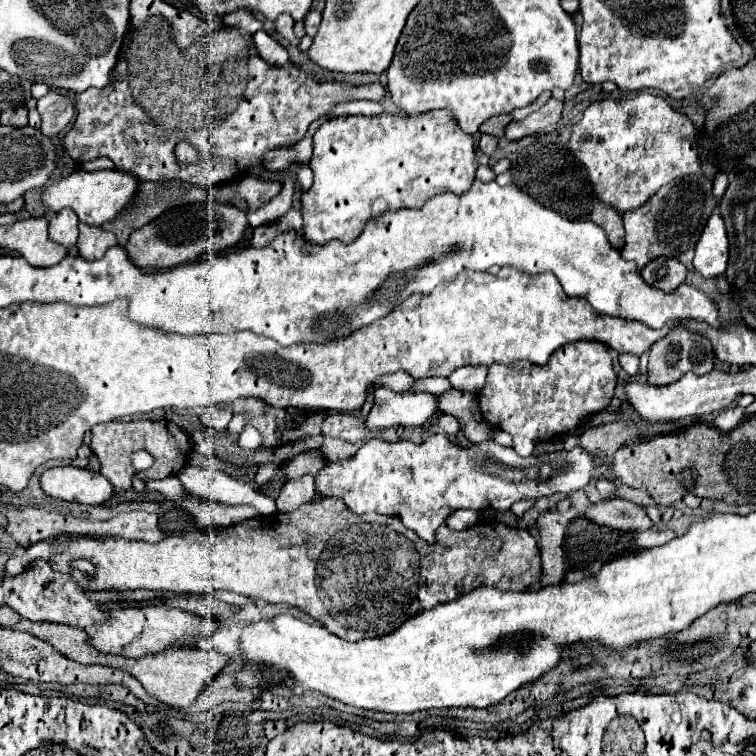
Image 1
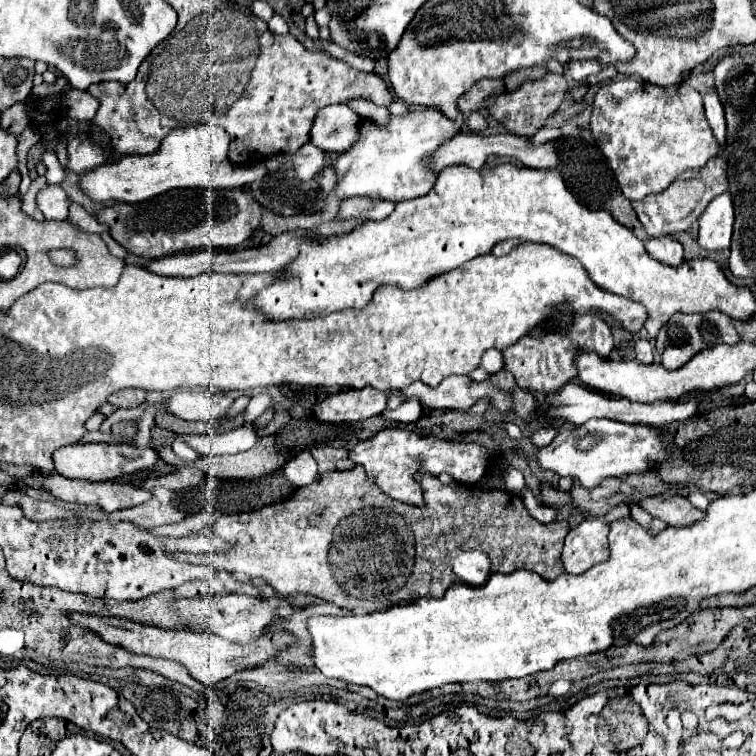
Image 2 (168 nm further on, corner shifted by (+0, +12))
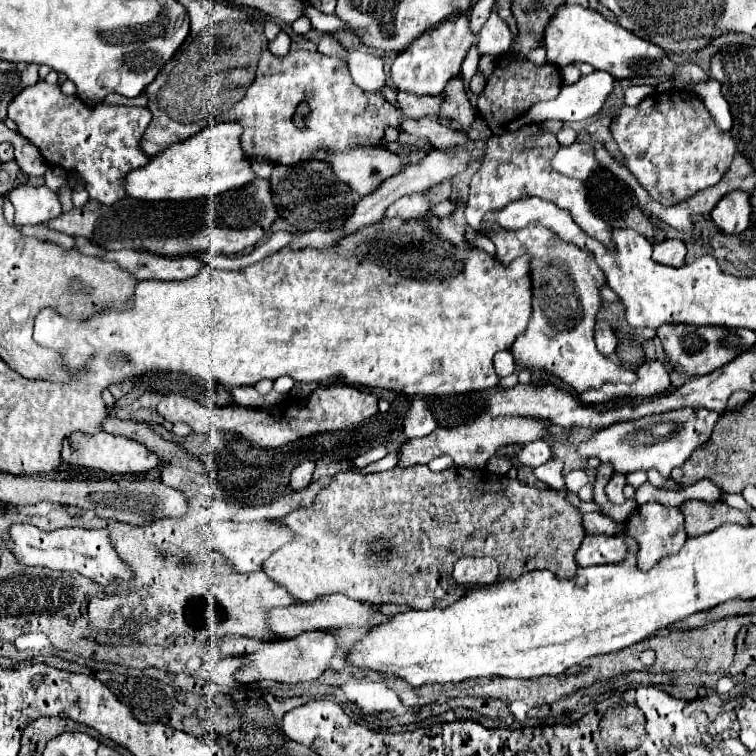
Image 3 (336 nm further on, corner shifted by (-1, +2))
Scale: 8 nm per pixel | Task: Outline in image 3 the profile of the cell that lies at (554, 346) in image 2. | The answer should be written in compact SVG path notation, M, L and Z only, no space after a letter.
M598 320L596 326L594 326L594 342L596 342L596 348L600 354L604 356L610 356L614 350L616 350L616 336L610 328L610 324L606 320Z

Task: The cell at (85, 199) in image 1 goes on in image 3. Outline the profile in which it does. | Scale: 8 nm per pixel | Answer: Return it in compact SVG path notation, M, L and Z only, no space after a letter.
M218 122L200 130L196 136L184 142L172 144L168 150L160 152L158 156L152 156L146 166L126 174L126 196L144 202L194 200L202 196L222 194L224 190L234 190L246 186L248 182L254 182L258 176L242 154L238 140L240 134L242 128L238 122Z

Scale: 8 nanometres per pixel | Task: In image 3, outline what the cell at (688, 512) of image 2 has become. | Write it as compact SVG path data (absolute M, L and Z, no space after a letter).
M684 500L680 504L680 512L684 514L688 536L712 532L718 526L728 524L728 522L748 524L748 518L744 514L728 508L722 502L710 502L708 504L708 502L700 502L700 500Z

